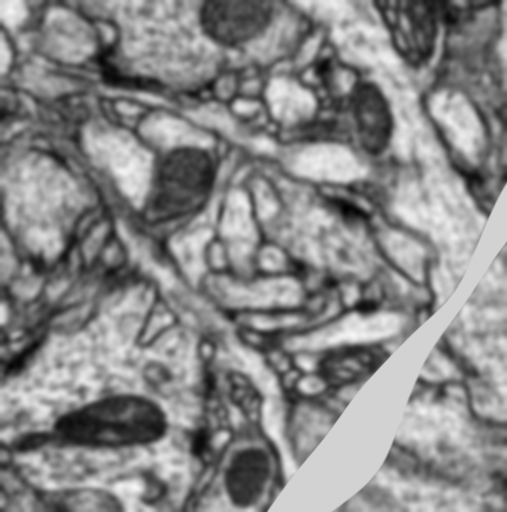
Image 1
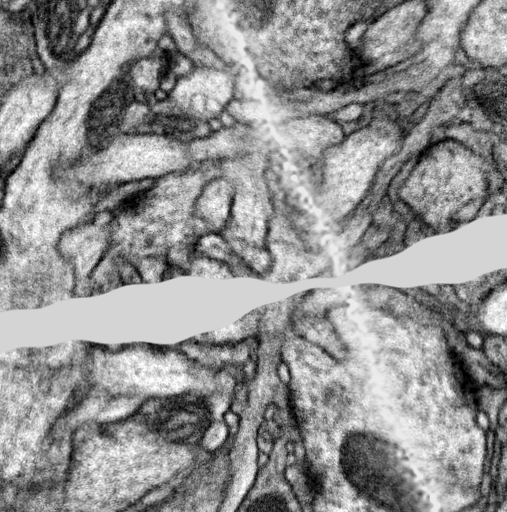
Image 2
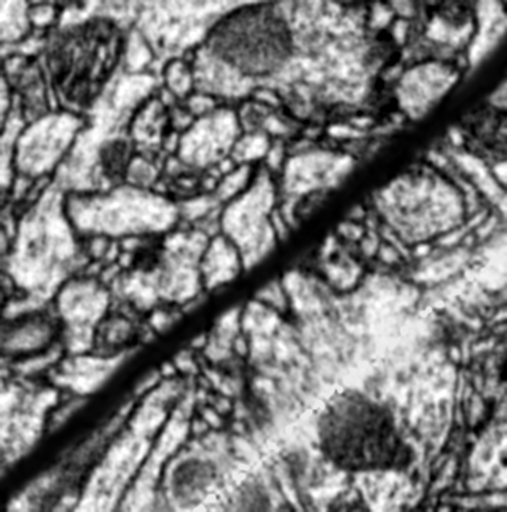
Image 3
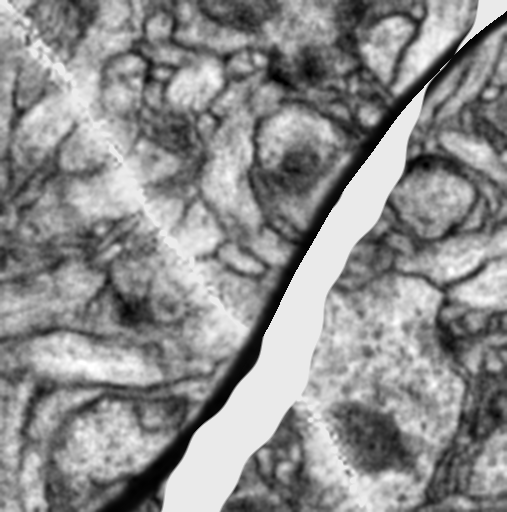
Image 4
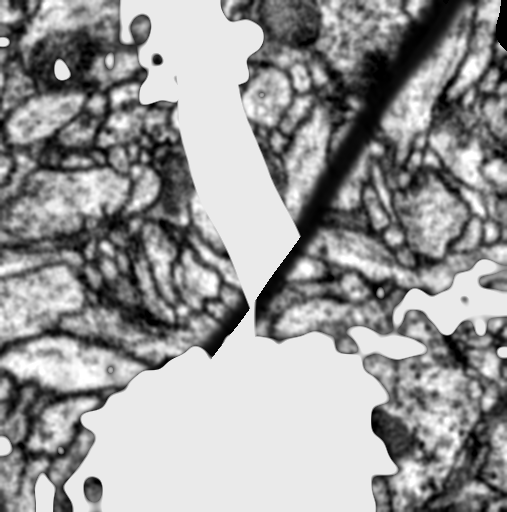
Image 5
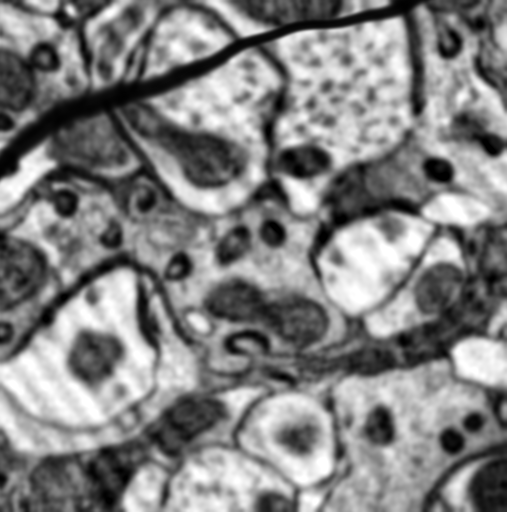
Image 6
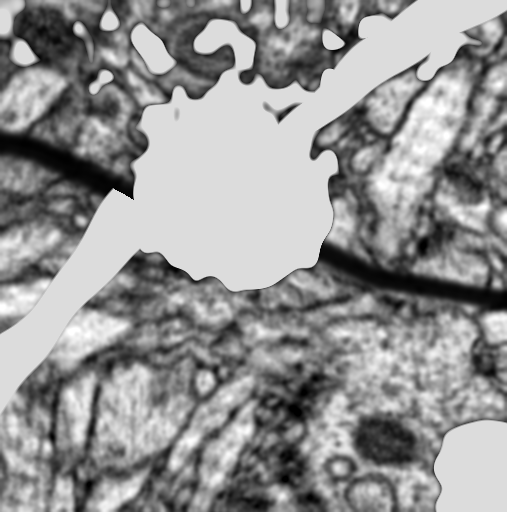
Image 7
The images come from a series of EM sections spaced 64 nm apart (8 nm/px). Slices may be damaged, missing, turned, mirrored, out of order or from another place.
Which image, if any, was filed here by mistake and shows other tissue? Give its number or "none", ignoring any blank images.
6

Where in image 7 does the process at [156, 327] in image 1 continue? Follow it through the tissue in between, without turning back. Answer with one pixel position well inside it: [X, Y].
[323, 285]

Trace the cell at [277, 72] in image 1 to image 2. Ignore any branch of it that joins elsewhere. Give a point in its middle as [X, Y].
[201, 57]

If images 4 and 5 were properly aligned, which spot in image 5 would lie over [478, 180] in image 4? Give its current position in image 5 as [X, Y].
[470, 195]

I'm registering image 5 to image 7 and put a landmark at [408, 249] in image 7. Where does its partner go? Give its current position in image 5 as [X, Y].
[402, 184]

